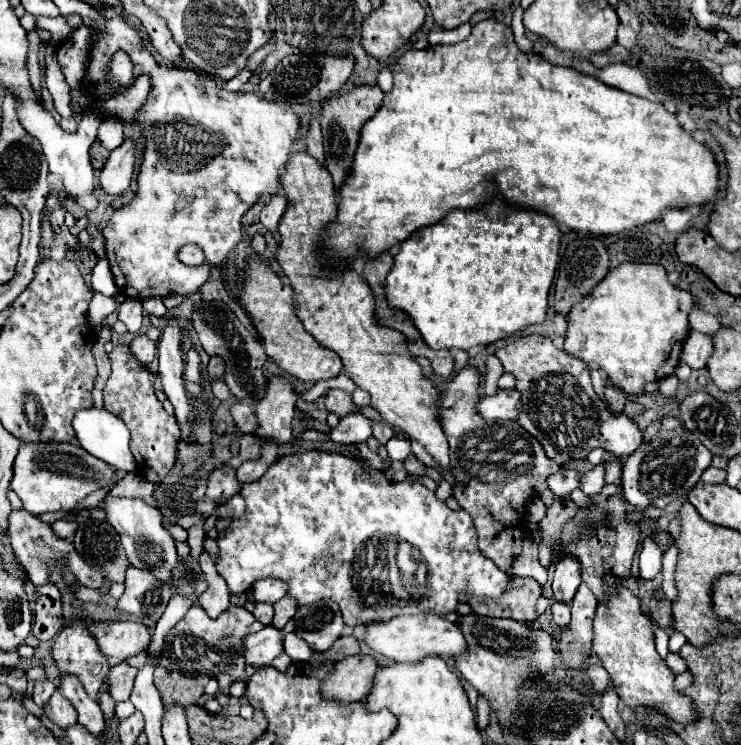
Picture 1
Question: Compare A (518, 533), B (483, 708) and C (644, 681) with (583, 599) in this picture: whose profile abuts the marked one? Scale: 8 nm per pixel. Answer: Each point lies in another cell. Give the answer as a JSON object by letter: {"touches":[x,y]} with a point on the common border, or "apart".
{"A":"apart","B":"apart","C":{"touches":[593,628]}}

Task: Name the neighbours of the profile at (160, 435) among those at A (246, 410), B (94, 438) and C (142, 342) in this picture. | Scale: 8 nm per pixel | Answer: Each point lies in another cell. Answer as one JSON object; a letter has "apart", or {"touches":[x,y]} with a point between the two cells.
{"A":"apart","B":{"touches":[129,433]},"C":{"touches":[135,356]}}

